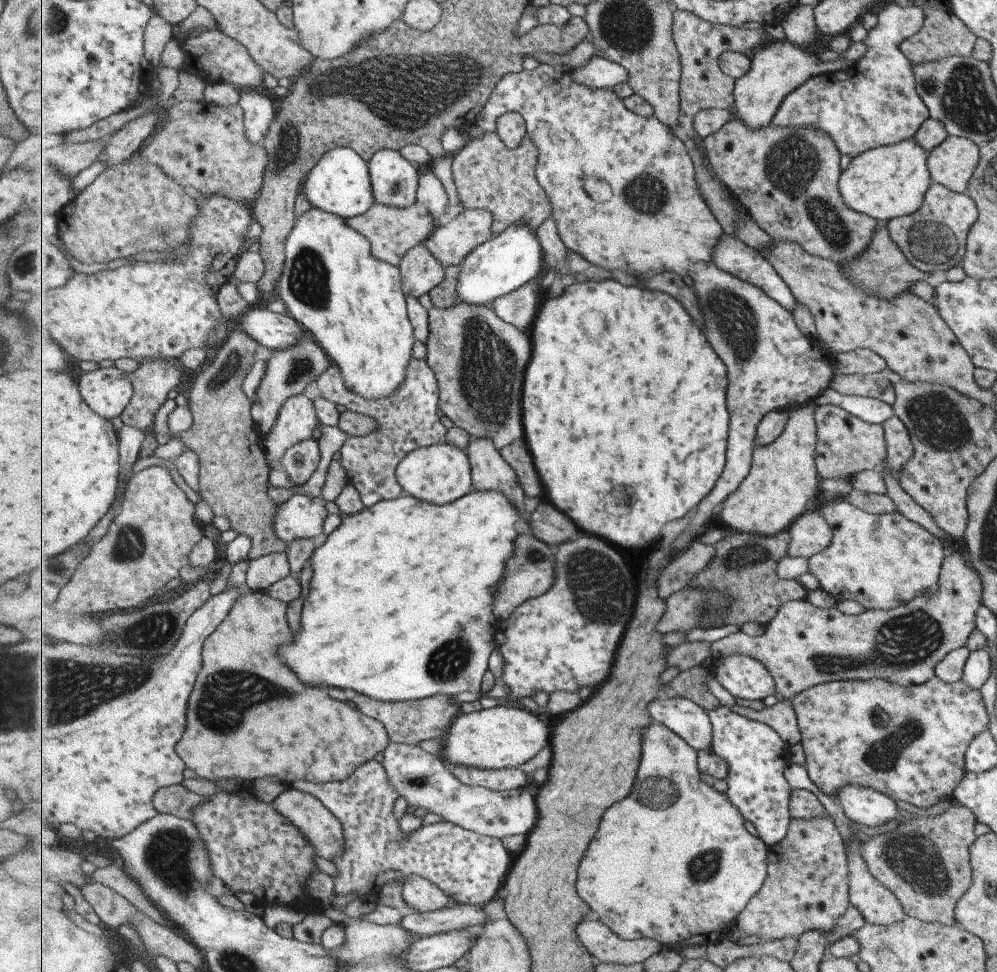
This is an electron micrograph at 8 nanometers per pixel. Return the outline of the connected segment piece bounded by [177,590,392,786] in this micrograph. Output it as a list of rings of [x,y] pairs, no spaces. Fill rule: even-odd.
[[[250,590],[235,603],[221,626],[207,639],[202,652],[202,667],[190,696],[186,734],[177,746],[179,756],[197,776],[210,781],[243,782],[277,776],[279,781],[291,786],[301,781],[343,782],[379,752],[384,754],[392,743],[386,725],[380,720],[331,698],[326,688],[307,686],[281,660],[277,650],[293,642],[287,608],[289,604],[267,592]]]

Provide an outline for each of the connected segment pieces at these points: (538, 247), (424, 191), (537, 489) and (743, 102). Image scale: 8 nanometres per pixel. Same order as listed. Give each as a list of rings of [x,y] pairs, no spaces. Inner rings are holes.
[[[519,221],[506,231],[478,246],[462,262],[458,291],[460,300],[469,304],[483,305],[494,302],[510,292],[517,291],[527,282],[531,282],[543,270],[544,248],[540,236],[533,227]]]
[[[430,168],[422,170],[417,203],[422,204],[437,220],[447,211],[447,192],[441,184],[441,180],[430,171]]]
[[[521,440],[515,441],[502,448],[500,452],[503,458],[516,470],[519,480],[526,490],[526,495],[537,498],[541,494],[543,486],[541,486],[539,472],[537,472],[535,464],[533,464],[533,458],[531,458],[525,442],[521,442]]]
[[[789,39],[775,41],[759,47],[753,54],[752,67],[745,76],[737,79],[735,89],[736,106],[738,114],[734,118],[741,119],[754,129],[771,124],[783,101],[799,86],[817,75],[837,72],[855,64],[867,50],[861,41],[851,42],[842,56],[835,61],[819,61],[816,55],[809,55],[805,50],[799,49]]]

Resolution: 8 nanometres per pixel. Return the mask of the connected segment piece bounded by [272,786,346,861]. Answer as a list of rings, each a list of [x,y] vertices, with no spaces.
[[[293,786],[275,798],[272,803],[291,824],[294,824],[305,835],[307,842],[314,846],[317,855],[331,861],[337,860],[344,851],[346,838],[342,821],[318,797]]]

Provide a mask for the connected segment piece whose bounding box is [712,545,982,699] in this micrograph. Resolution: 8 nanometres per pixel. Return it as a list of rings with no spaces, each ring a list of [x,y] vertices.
[[[951,546],[945,552],[938,576],[938,591],[930,597],[923,595],[901,606],[883,609],[865,609],[859,615],[845,615],[835,607],[823,608],[809,600],[785,603],[778,615],[767,625],[763,636],[751,636],[740,631],[713,642],[715,656],[733,653],[749,655],[763,661],[778,682],[777,694],[793,699],[800,692],[831,681],[866,681],[881,679],[897,687],[921,684],[934,677],[934,666],[948,653],[965,647],[967,637],[975,633],[974,614],[980,604],[981,583],[965,558],[962,548]]]

